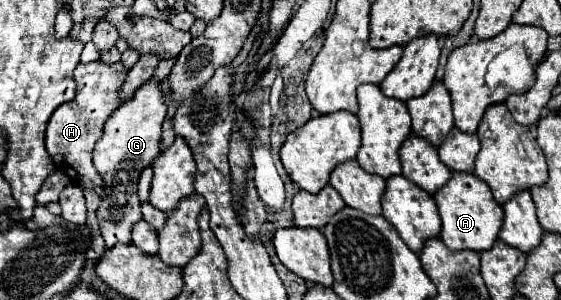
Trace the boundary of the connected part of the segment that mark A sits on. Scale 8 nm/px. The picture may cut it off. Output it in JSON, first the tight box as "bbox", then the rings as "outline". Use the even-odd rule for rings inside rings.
{"bbox":[433,173,503,251],"outline":[[[451,173],[447,185],[443,185],[433,197],[443,221],[439,237],[451,251],[483,251],[493,247],[503,223],[503,207],[493,201],[495,197],[483,179],[475,177],[473,173]]]}

